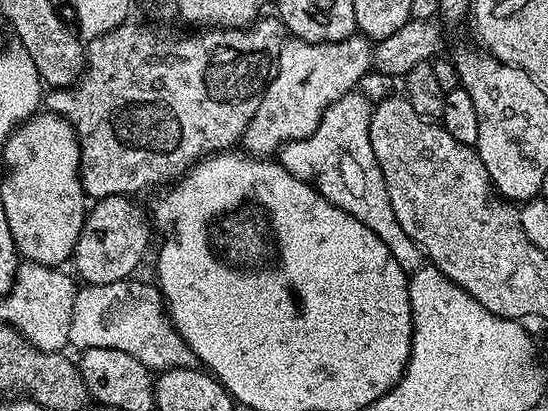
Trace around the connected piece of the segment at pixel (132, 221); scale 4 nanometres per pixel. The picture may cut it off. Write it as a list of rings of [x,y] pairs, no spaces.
[[[111,195],[110,197],[106,197],[105,199],[95,200],[91,204],[90,210],[84,216],[84,228],[82,229],[82,233],[78,237],[78,245],[72,250],[72,258],[70,260],[71,266],[76,266],[75,274],[79,276],[81,280],[84,278],[83,282],[85,284],[93,283],[94,285],[110,285],[114,281],[122,281],[123,279],[133,278],[137,274],[136,266],[139,265],[140,262],[144,259],[144,254],[148,251],[148,227],[150,231],[150,219],[144,216],[144,211],[139,207],[138,204],[132,203],[133,201],[127,195]]]

